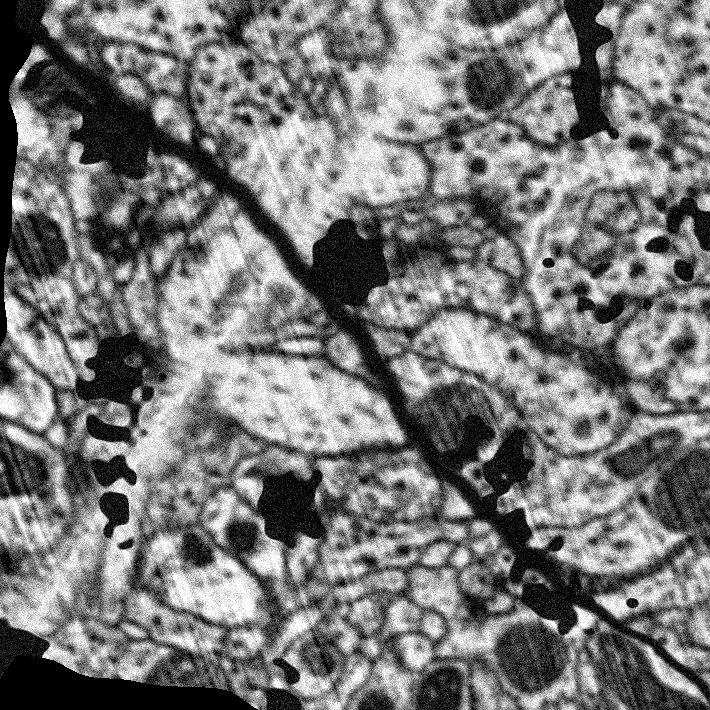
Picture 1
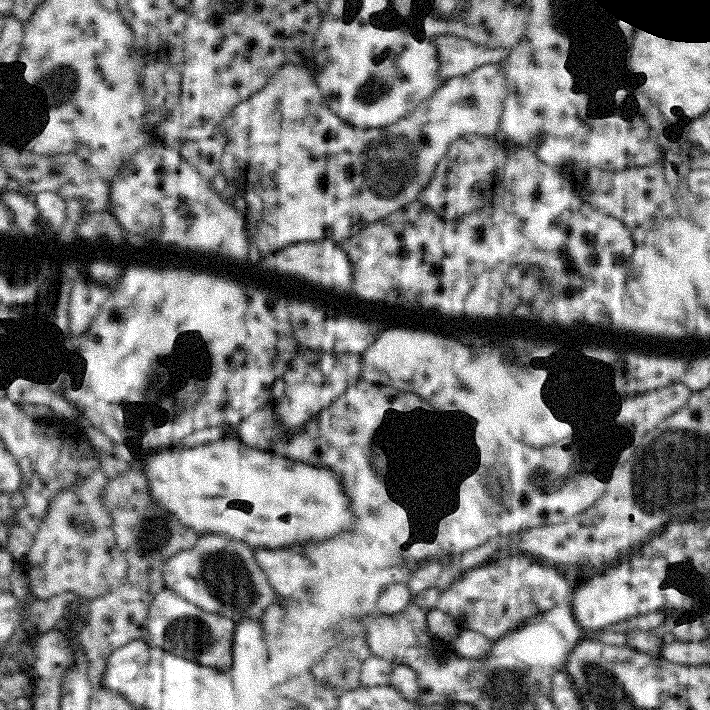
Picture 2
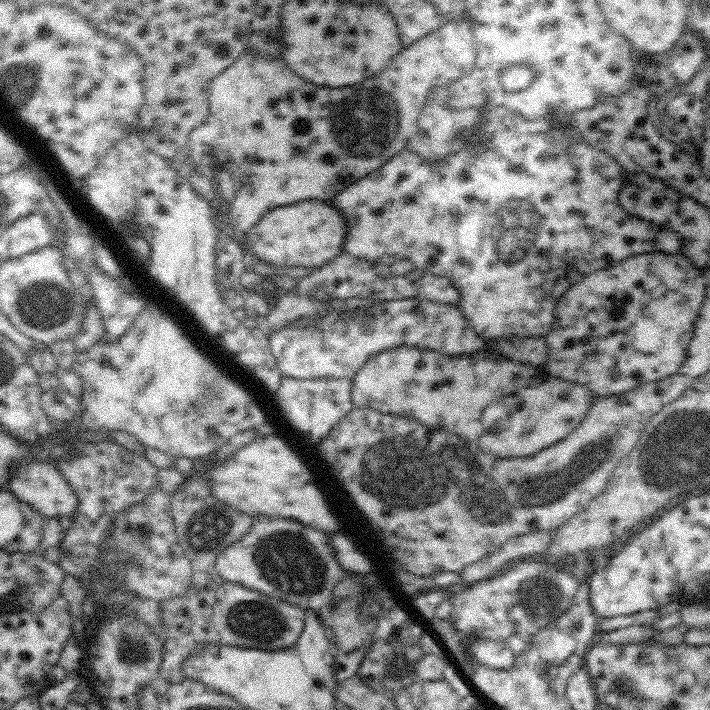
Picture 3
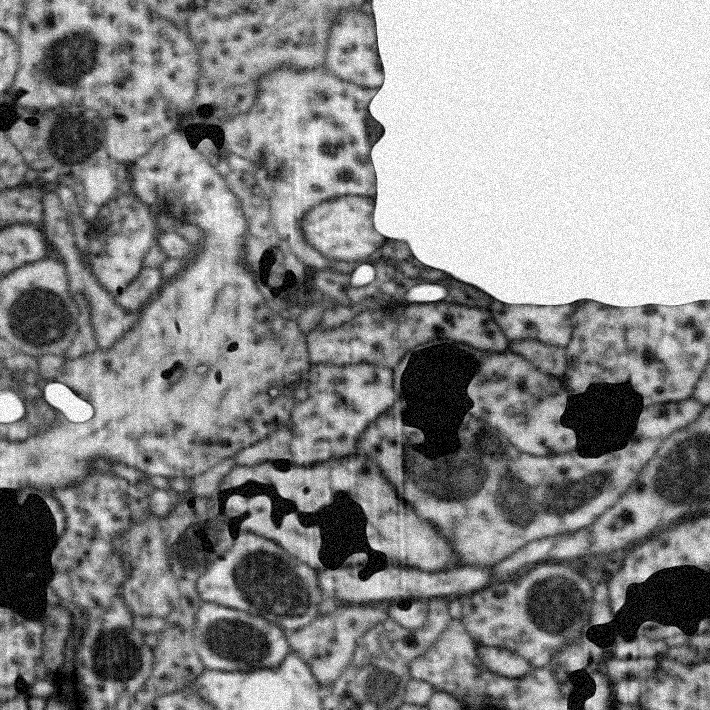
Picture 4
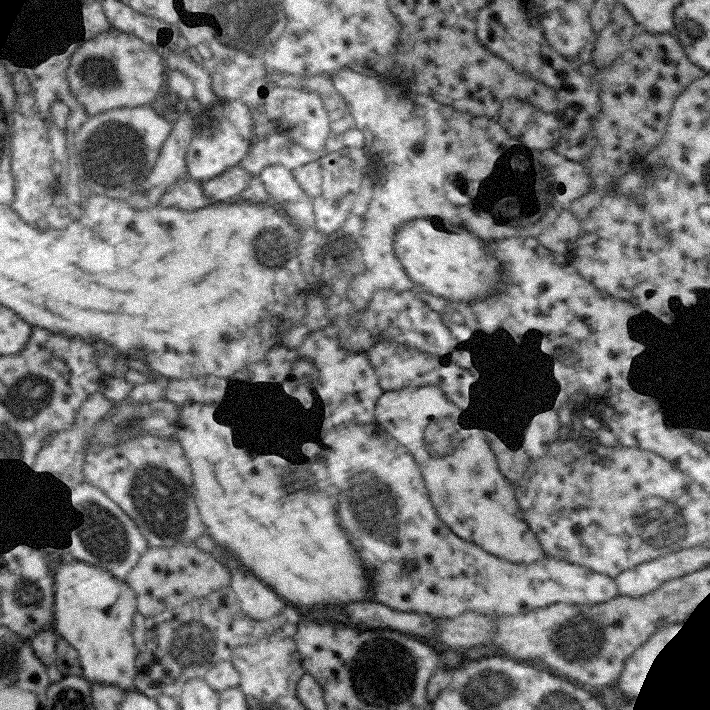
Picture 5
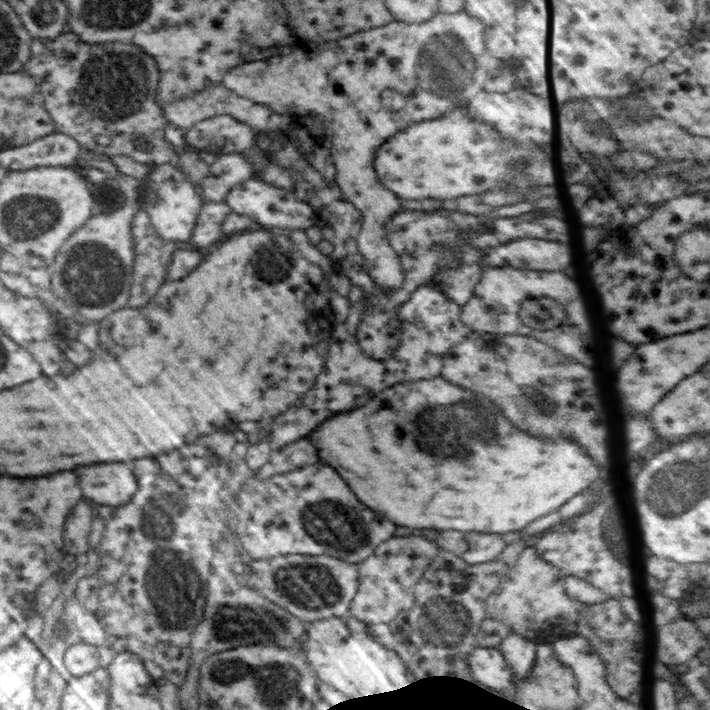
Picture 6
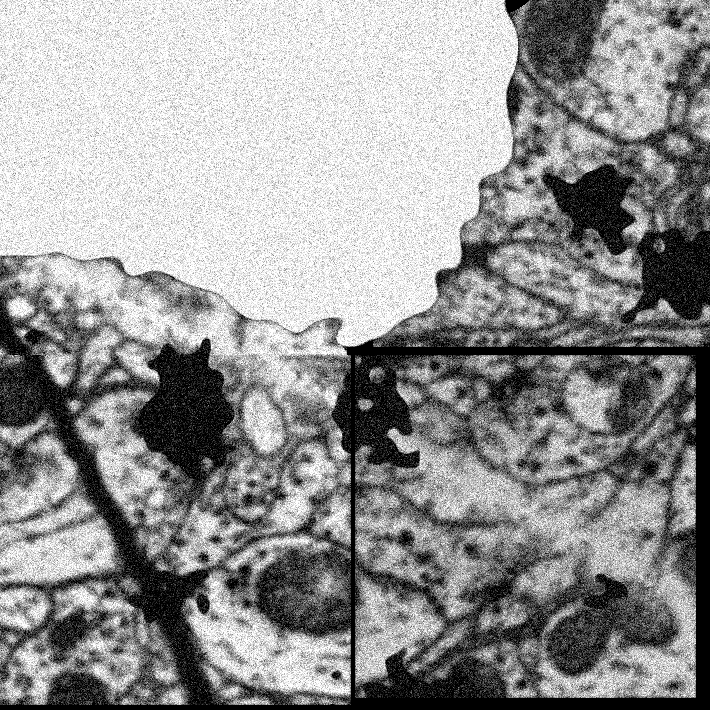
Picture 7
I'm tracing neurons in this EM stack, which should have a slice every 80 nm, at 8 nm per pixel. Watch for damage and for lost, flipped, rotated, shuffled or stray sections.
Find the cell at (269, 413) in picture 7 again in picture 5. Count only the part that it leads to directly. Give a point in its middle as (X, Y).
(415, 144)

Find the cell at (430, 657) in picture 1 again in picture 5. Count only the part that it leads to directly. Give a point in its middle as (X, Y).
(198, 702)

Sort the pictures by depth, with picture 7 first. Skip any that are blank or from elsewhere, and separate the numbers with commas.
7, 6, 5, 4, 3, 2, 1

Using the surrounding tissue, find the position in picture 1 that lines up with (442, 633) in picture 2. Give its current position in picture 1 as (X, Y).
(477, 590)

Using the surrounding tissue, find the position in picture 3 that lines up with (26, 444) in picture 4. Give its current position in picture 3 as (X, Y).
(41, 431)

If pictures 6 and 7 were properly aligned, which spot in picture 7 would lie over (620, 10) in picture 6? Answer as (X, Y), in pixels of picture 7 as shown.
(545, 156)

